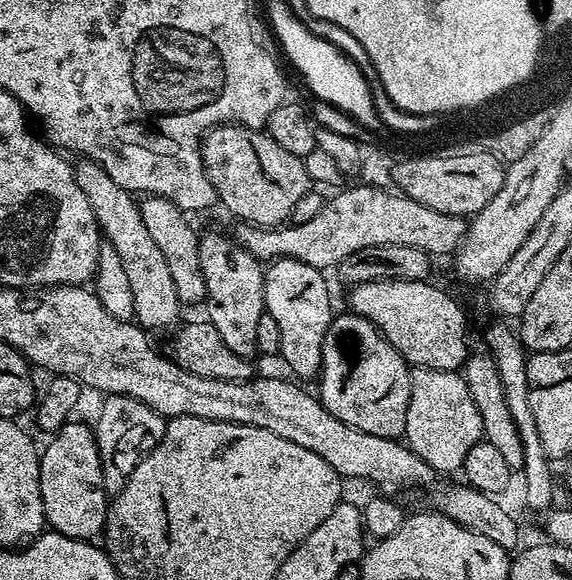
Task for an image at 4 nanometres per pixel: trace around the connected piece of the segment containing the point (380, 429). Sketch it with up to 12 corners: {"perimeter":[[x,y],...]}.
{"perimeter":[[364,316],[331,317],[324,408],[372,436],[406,432],[411,367]]}

